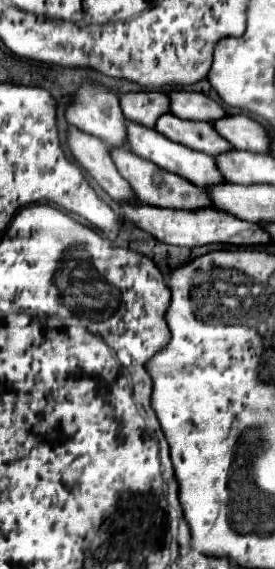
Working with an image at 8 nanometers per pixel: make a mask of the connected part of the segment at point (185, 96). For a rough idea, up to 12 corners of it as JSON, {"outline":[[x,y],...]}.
{"outline":[[175,90],[171,114],[183,120],[215,122],[223,106],[199,92]]}

